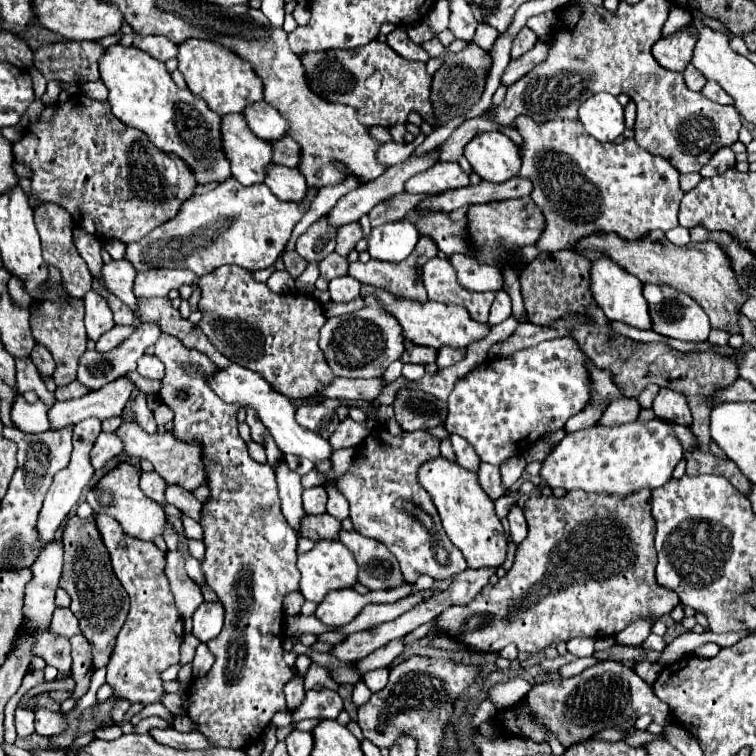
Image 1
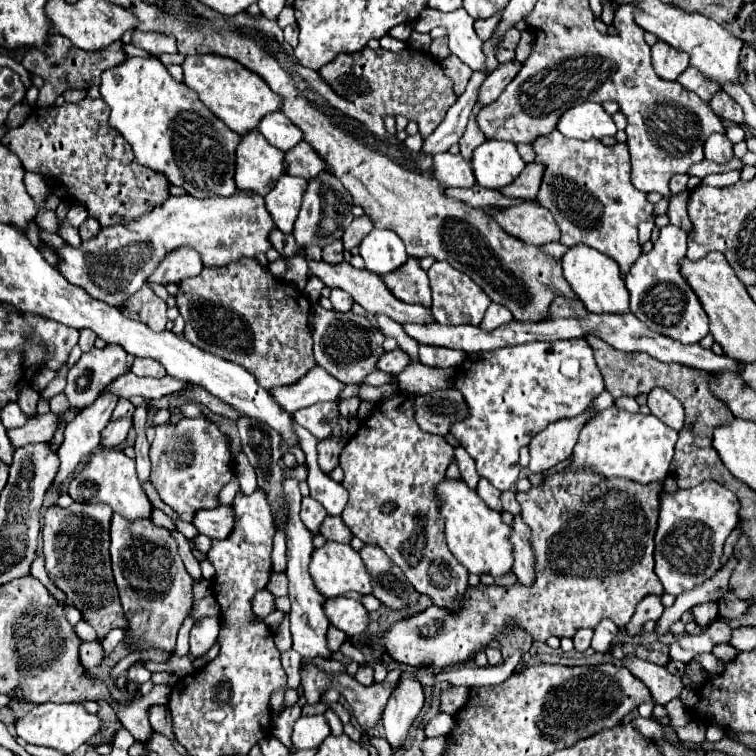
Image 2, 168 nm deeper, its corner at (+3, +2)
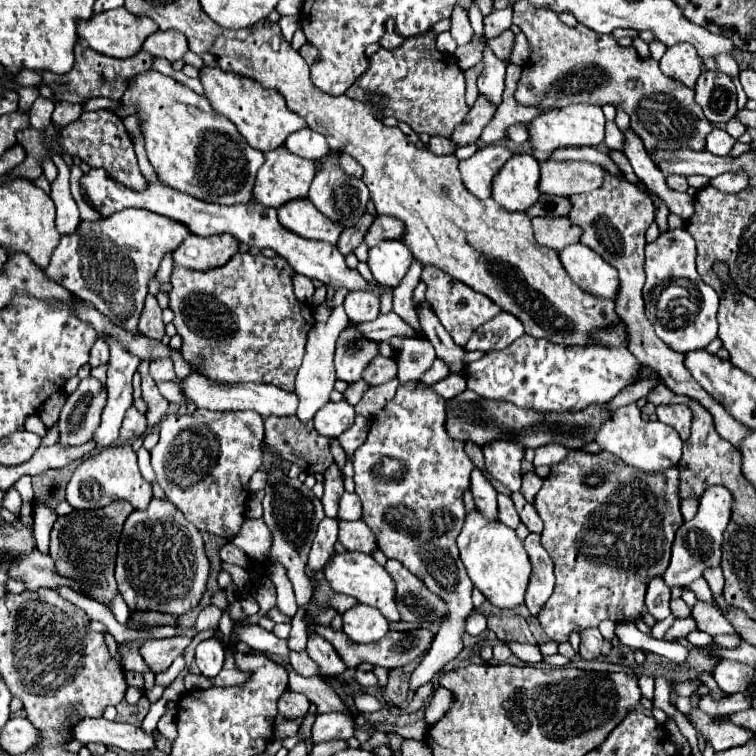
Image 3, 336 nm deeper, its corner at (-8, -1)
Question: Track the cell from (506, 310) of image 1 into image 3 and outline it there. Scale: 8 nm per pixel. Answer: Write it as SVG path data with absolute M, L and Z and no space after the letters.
M501 311L495 319L487 321L483 327L479 327L479 331L475 331L469 339L469 343L465 345L467 351L499 351L507 345L511 345L515 339L519 339L523 335L523 325L515 315L509 315L505 311Z

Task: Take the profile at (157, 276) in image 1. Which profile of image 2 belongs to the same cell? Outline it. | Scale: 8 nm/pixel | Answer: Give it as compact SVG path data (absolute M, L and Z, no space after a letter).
M176 248L168 252L168 256L158 264L158 268L150 274L148 282L154 284L178 284L188 276L196 276L202 272L204 264L200 254L194 248Z

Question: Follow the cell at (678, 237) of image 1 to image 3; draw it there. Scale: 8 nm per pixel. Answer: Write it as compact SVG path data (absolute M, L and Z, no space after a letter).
M685 227L667 231L667 233L659 235L657 241L653 241L645 247L645 273L647 273L647 281L645 281L645 287L643 287L645 315L651 321L657 337L663 339L671 349L681 351L681 353L695 351L695 349L705 349L717 337L715 315L717 315L719 295L695 271L695 239L691 239L691 235L687 233Z

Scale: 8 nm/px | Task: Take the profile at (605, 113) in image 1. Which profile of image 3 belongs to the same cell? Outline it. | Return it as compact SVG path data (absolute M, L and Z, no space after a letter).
M575 105L575 107L563 107L559 111L549 111L547 115L539 115L531 121L529 133L533 141L533 157L537 161L545 161L547 155L553 149L559 147L597 147L605 139L605 115L601 107L595 105Z

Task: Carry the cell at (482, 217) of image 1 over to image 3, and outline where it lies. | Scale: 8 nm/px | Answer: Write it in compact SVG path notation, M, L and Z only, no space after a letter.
M535 217L533 219L535 239L555 251L565 249L579 241L579 227L575 227L567 217Z

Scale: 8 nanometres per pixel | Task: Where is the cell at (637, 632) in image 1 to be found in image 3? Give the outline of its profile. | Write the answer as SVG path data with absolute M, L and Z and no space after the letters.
M651 579L649 587L647 587L647 597L645 597L647 611L657 621L663 621L671 613L669 603L671 603L671 591L669 591L669 587L663 583L663 579Z

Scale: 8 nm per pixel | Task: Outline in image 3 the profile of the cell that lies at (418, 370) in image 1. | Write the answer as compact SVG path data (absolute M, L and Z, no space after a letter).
M363 379L357 381L357 383L351 383L349 389L345 391L345 399L347 399L351 405L357 405L359 399L363 397L363 391L367 391L367 389L369 389L369 385L367 385Z

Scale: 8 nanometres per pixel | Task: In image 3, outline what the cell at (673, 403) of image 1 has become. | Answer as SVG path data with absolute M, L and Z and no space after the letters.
M659 405L657 407L657 419L665 425L671 425L683 441L691 435L691 409L687 405Z

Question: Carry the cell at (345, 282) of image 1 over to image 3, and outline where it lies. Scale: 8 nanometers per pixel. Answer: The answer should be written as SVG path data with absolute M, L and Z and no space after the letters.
M363 291L349 293L345 297L343 307L347 311L347 317L353 323L365 323L365 321L377 319L377 315L379 315L379 299L377 299L377 295L363 293Z

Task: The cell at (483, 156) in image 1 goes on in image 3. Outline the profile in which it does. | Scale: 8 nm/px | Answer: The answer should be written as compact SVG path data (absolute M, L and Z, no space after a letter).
M513 155L493 177L491 197L509 211L525 211L539 199L539 161L531 155Z

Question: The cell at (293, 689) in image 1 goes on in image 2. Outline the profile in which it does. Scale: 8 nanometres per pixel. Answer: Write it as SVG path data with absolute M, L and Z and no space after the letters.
M292 706L292 708L286 708L278 718L274 718L274 724L272 724L272 734L290 750L290 752L296 752L296 748L292 746L292 726L294 722L300 718L300 706Z

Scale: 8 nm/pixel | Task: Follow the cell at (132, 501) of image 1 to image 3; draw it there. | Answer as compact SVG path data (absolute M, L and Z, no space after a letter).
M127 443L111 445L93 457L87 457L77 471L73 473L69 485L67 485L67 501L75 509L99 509L109 505L111 501L127 499L133 509L147 509L147 505L153 499L151 485L141 477L139 465L137 465L137 453Z

